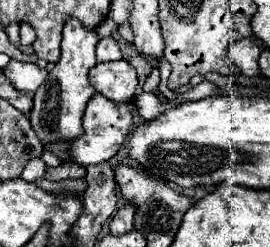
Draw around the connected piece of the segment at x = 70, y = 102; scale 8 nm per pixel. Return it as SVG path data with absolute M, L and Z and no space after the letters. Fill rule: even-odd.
M72 19L64 25L60 61L48 73L46 83L42 83L38 87L38 91L34 95L34 107L30 111L30 125L44 147L50 143L56 143L56 141L74 141L80 135L84 135L84 129L82 129L84 107L96 95L96 89L92 89L90 81L88 81L88 71L96 65L94 49L96 49L98 41L100 39L96 35L96 29L88 31L76 19ZM52 93L58 93L58 103L54 105L54 109L50 113L46 113L44 107L46 107L46 101L50 99Z

